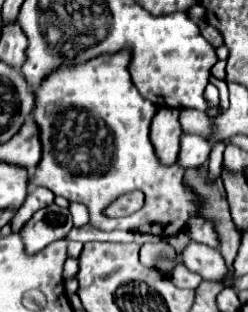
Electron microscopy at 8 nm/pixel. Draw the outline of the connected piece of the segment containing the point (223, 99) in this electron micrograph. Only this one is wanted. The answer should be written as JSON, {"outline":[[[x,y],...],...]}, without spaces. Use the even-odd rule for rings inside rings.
{"outline":[[[210,75],[209,82],[214,84],[218,88],[221,110],[222,111],[227,110],[230,103],[229,103],[229,91],[226,81],[219,80],[214,76]]]}

